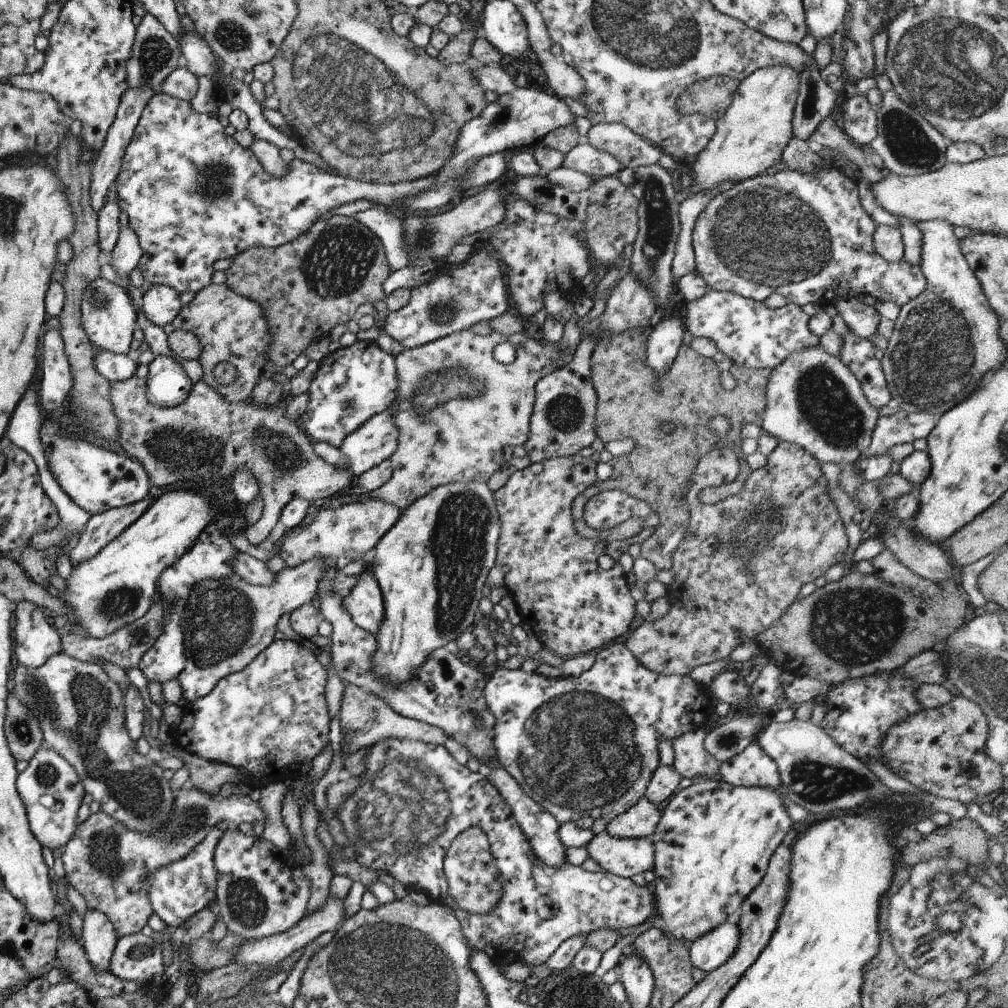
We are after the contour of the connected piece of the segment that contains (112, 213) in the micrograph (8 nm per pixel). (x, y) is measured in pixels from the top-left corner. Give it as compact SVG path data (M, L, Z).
M113 186L108 188L105 199L107 202L96 212L97 246L99 252L111 252L118 237L118 218L120 208L115 200L116 194Z

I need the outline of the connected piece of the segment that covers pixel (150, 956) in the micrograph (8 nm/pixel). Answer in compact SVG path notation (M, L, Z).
M140 932L119 937L109 957L108 969L126 981L161 983L164 968L160 943Z

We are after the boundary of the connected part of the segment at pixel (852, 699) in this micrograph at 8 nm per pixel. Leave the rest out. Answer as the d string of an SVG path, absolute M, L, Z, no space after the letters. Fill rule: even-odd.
M893 671L832 683L826 690L828 706L818 726L842 751L848 752L867 770L869 760L877 760L889 768L882 745L894 725L926 710L916 699L916 692L923 683L907 675L896 675Z

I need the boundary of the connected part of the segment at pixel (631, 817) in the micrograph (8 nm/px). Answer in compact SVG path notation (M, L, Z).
M644 796L606 825L609 836L618 839L640 839L653 834L661 813Z

